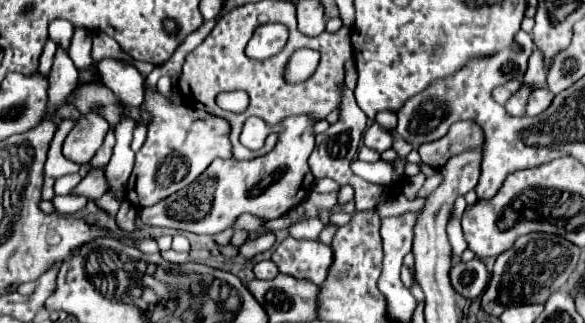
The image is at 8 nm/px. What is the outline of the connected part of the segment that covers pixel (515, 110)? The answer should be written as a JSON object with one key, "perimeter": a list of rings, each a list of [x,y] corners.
{"perimeter":[[[522,84],[520,90],[506,102],[508,116],[524,116],[526,114],[526,102],[528,102],[530,94],[532,94],[532,86]]]}

